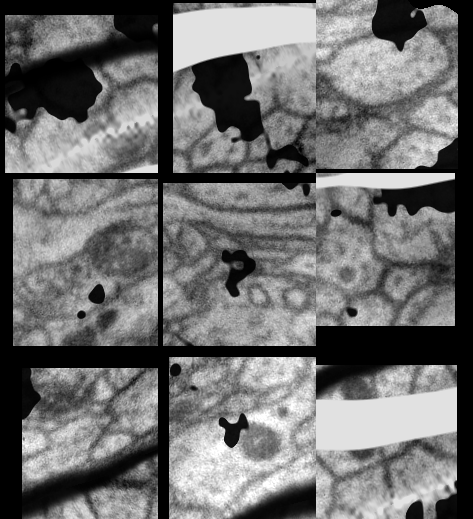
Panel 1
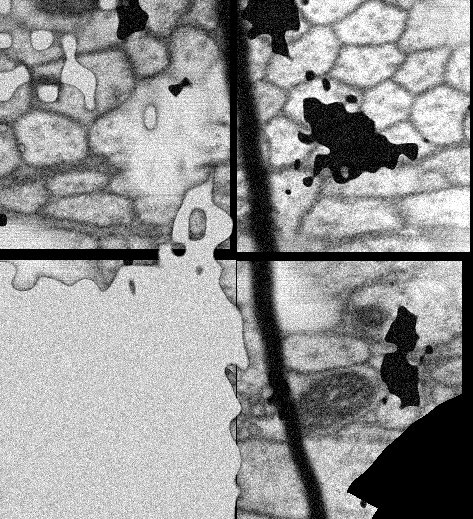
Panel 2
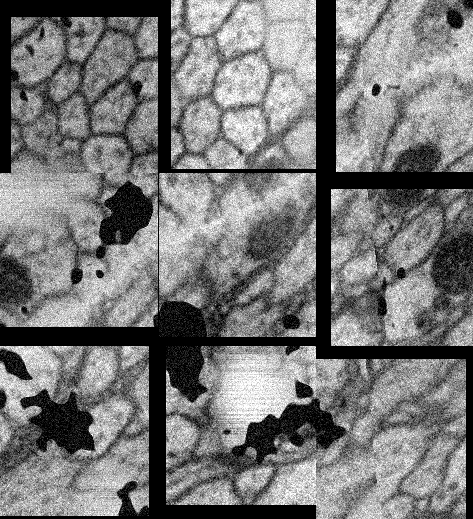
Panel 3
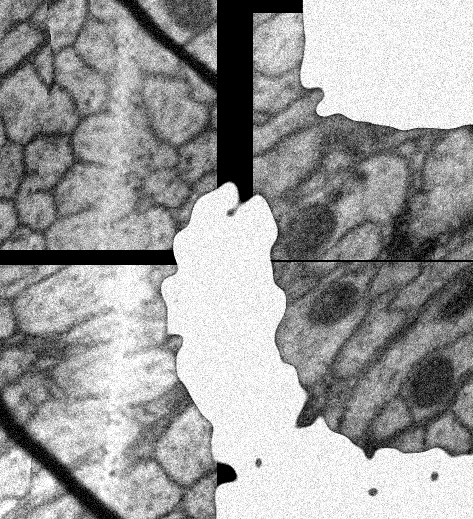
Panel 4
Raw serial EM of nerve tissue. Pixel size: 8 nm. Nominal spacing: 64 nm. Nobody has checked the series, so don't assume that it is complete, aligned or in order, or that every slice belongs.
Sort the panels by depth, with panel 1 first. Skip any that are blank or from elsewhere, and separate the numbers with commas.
1, 4, 3, 2

